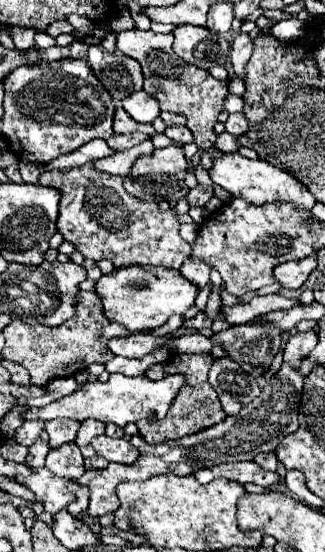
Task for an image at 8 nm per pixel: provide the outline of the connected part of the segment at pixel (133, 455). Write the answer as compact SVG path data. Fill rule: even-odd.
M106 434L96 436L92 442L92 448L96 450L96 454L104 456L108 462L118 462L118 464L134 464L136 458L140 456L140 452L124 438L110 438Z

